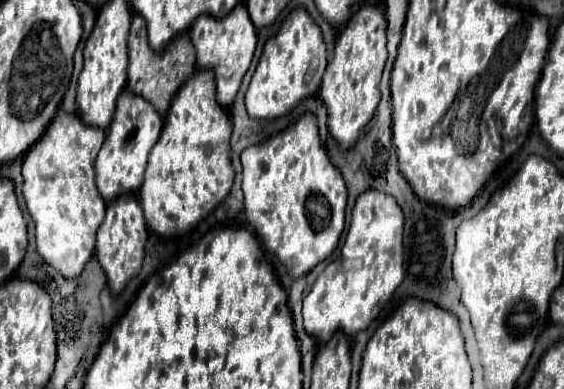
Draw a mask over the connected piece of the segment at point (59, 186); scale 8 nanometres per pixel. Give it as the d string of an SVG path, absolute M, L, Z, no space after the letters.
M59 108L45 134L23 158L23 196L35 222L37 252L67 278L79 276L93 256L95 232L103 222L105 200L95 186L93 166L103 138L105 132L101 128L89 126L79 114L69 114Z

